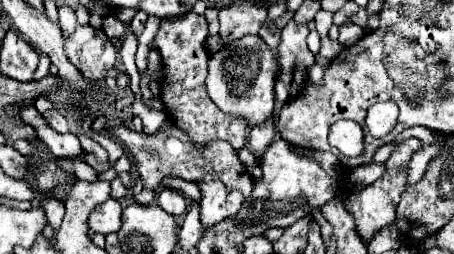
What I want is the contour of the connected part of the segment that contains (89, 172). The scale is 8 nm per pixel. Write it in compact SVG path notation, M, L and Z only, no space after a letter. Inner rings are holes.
M70 161L70 163L64 163L64 167L68 167L68 169L78 177L78 179L86 179L86 181L96 181L96 179L98 179L94 167L90 167L88 163Z

